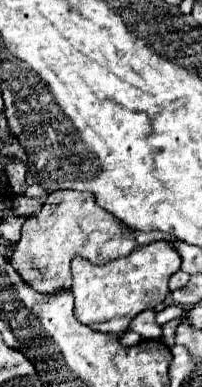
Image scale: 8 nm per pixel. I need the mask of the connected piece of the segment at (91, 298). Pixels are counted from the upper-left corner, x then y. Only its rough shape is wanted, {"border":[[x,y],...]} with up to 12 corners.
{"border":[[168,242],[94,266],[72,260],[74,316],[122,336],[166,298]]}

